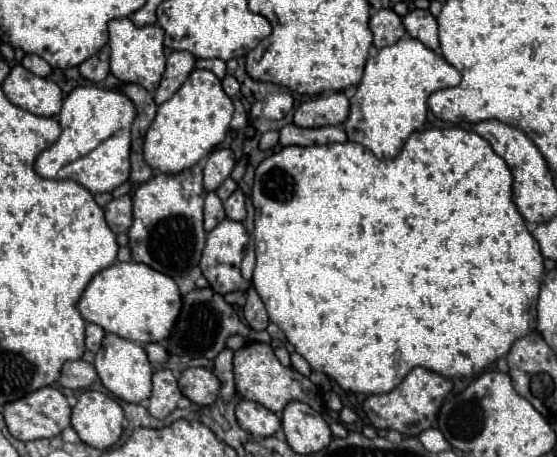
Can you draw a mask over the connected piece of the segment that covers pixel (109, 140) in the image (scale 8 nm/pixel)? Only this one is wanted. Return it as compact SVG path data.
M98 86L74 88L66 96L58 114L62 134L58 142L38 156L34 170L42 178L74 180L92 194L112 192L130 176L130 126L134 116L136 108L132 100L116 90L104 90Z

